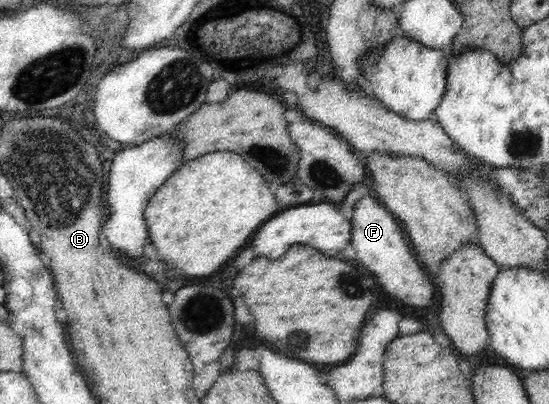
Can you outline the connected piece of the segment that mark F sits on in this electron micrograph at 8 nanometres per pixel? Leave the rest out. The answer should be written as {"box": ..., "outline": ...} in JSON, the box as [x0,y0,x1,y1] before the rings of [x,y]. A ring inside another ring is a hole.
{"box":[350,197,439,307],"outline":[[[360,197],[354,204],[350,241],[356,252],[356,259],[376,275],[382,289],[388,295],[416,307],[428,307],[436,301],[439,291],[430,274],[419,263],[414,249],[402,226],[374,197]]]}

